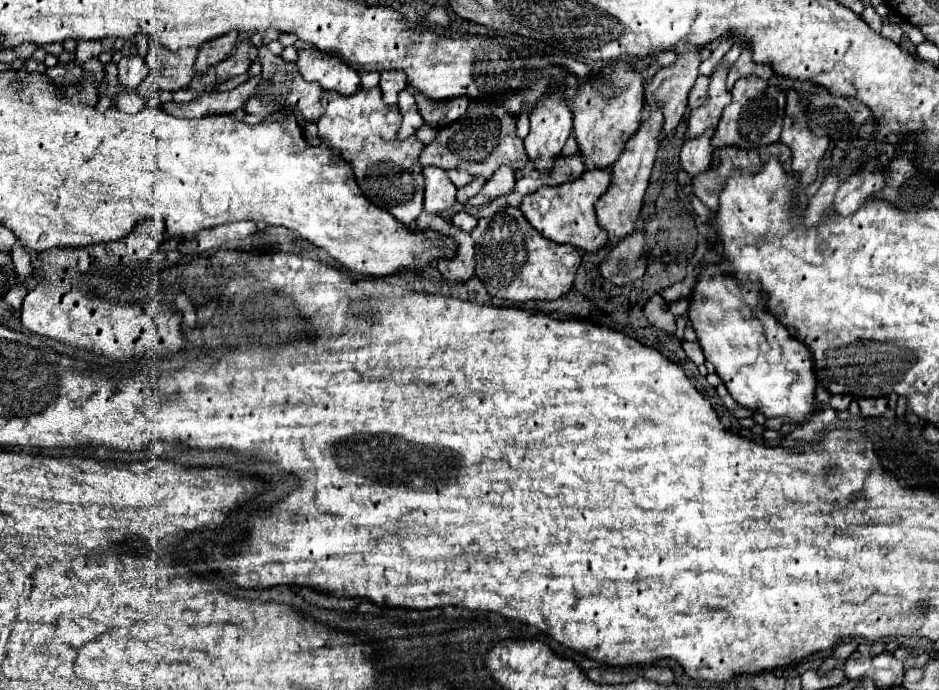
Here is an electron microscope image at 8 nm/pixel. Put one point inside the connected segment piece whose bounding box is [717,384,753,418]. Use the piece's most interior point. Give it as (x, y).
(739, 411)

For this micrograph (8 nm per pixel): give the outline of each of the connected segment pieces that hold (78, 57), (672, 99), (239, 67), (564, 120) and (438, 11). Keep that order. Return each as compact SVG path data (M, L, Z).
M79 42L75 50L75 62L77 66L85 64L91 58L97 58L101 54L101 42Z
M681 42L677 46L677 52L679 52L677 60L671 66L661 68L651 78L651 82L645 86L645 110L647 112L651 112L655 108L663 110L663 128L661 128L659 140L665 140L677 128L677 124L681 122L685 106L687 106L687 94L689 94L689 90L693 88L693 84L695 84L695 80L699 76L699 64L701 64L701 60L699 60L699 48Z
M245 40L235 48L235 52L227 60L217 64L215 70L217 70L217 82L219 84L227 82L233 76L241 76L249 70L249 66L251 66L251 60L249 60L249 54L247 54L249 48L251 48L251 44L249 44L249 40Z
M543 98L529 114L529 120L531 130L525 138L527 158L535 164L535 170L551 172L553 160L561 154L573 130L573 112L561 98Z
M441 6L431 8L431 10L429 10L429 14L427 14L427 18L429 18L431 22L435 22L435 24L443 26L443 28L447 28L447 24L449 24L449 16L447 16L447 12L445 12Z

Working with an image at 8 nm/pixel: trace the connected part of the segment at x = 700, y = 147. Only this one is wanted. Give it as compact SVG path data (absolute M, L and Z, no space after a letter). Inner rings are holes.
M705 130L697 140L687 140L681 148L681 168L689 174L701 174L711 168L711 138L715 130Z

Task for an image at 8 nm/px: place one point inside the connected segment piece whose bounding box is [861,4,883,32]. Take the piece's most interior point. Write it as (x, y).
(869, 15)

